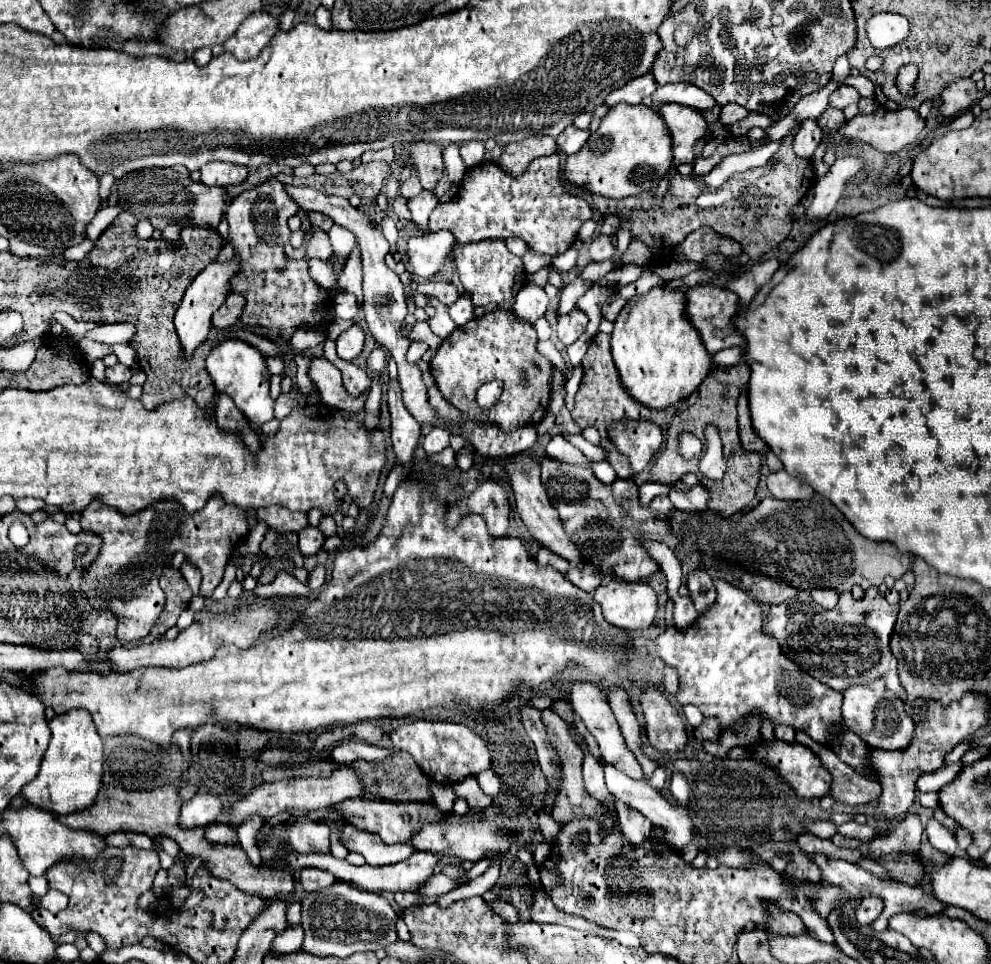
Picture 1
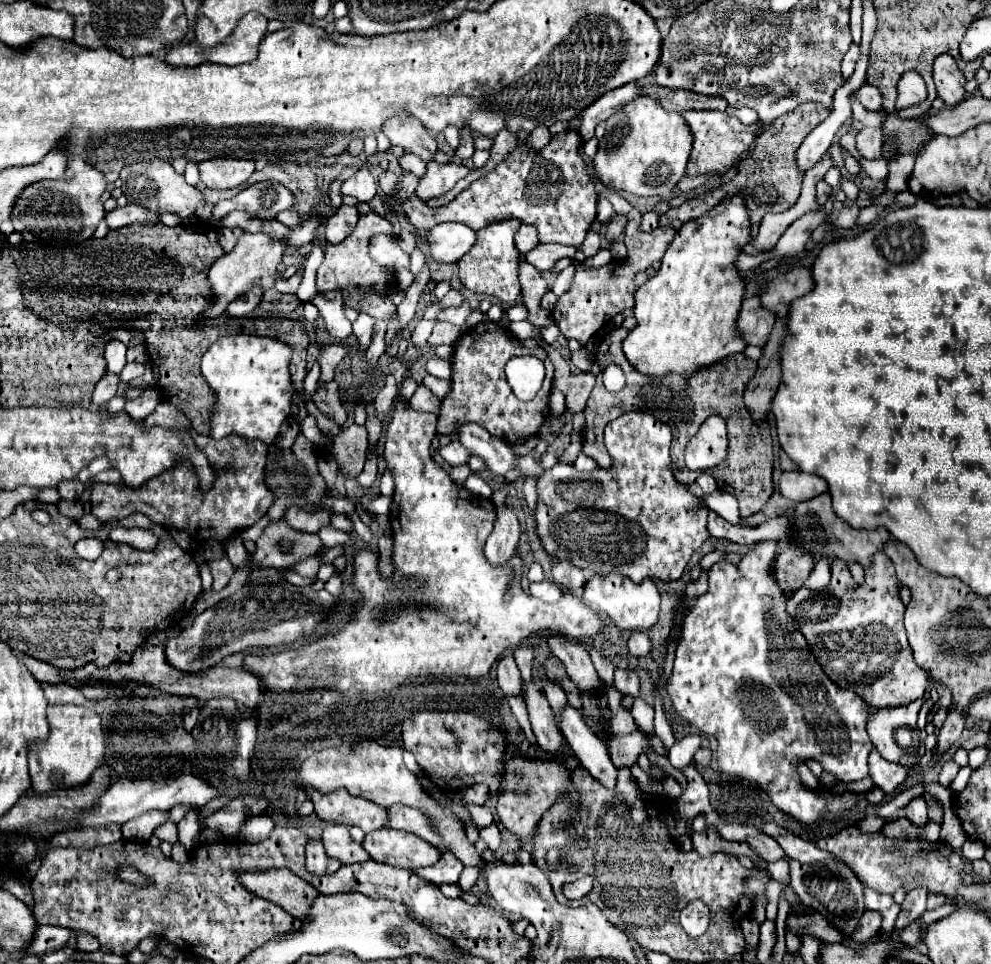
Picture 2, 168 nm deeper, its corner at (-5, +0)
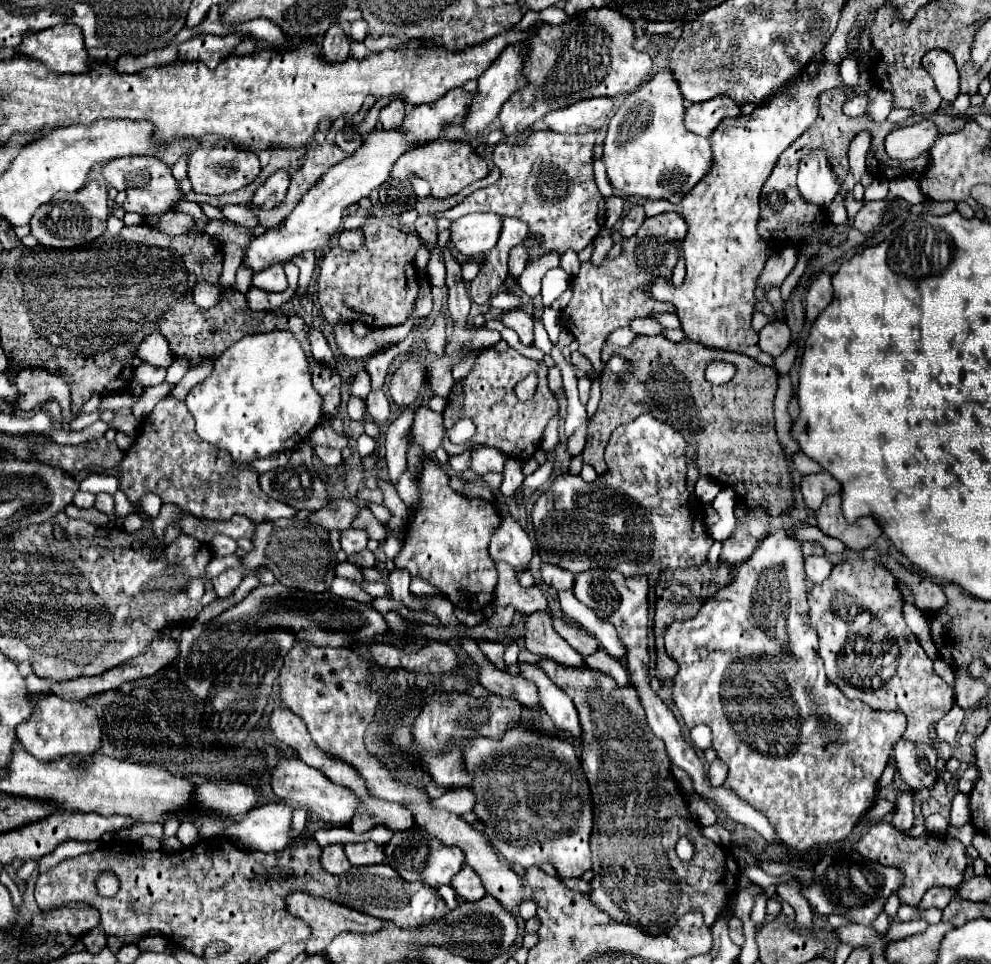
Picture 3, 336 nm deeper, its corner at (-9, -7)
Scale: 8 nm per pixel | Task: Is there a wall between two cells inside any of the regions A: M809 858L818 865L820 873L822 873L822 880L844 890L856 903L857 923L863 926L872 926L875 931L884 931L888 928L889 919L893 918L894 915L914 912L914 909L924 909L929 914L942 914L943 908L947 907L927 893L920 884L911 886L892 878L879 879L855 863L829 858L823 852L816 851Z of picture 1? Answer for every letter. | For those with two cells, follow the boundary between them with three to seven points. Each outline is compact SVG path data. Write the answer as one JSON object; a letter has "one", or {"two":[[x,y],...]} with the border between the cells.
{"A":{"two":[[856,903],[864,897],[878,897],[880,899],[882,910],[871,925]]}}

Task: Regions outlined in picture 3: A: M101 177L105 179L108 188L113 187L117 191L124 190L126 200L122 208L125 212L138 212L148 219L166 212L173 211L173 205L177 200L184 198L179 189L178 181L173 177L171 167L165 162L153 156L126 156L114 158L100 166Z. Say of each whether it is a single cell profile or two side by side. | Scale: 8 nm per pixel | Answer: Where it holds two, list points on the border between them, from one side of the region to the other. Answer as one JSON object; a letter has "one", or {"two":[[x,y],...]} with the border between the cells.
{"A":"one"}

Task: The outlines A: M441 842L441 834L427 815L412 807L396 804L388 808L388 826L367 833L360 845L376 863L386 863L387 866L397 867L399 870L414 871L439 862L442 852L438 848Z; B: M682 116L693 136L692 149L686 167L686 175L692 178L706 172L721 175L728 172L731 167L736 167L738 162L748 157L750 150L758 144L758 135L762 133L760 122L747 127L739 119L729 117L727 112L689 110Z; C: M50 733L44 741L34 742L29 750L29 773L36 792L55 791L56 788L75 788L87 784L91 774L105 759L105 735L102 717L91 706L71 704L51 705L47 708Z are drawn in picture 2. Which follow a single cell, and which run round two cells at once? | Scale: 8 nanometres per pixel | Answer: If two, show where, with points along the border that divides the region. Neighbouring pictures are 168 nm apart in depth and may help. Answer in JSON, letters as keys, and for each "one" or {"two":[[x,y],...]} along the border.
{"A":{"two":[[387,826],[416,834],[437,848]]},"B":"one","C":"one"}

